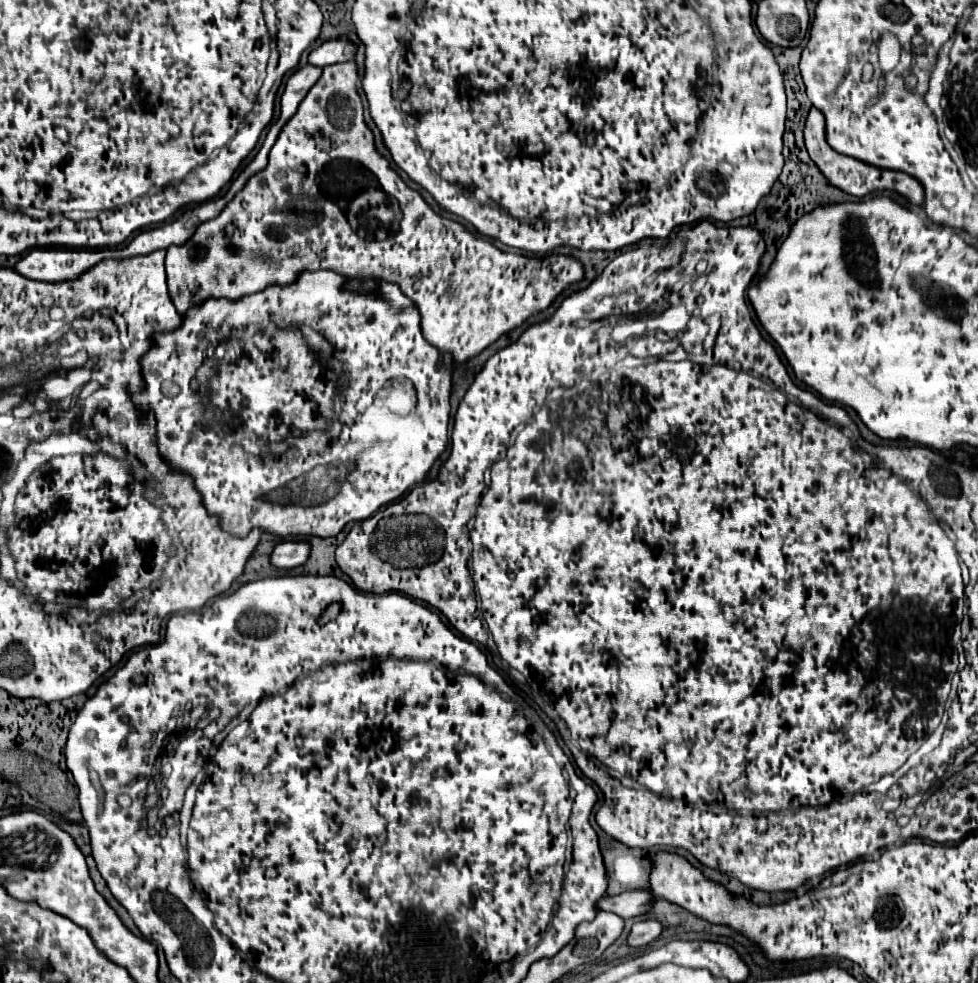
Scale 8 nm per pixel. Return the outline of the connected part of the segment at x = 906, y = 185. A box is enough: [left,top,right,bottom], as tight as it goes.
[805,106,923,206]

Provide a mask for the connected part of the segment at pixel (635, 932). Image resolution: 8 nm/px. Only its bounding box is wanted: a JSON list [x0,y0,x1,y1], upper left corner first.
[627,920,663,946]

